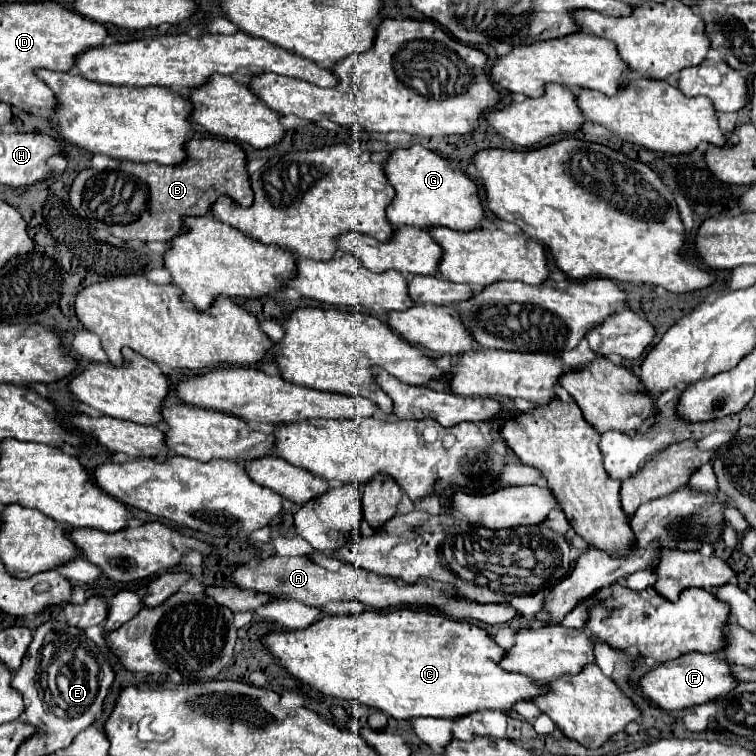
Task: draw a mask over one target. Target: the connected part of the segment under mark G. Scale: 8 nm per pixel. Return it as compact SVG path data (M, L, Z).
M415 143L409 149L391 153L385 165L385 175L397 195L387 207L387 217L395 227L449 227L455 231L475 231L485 219L485 205L479 185L459 169L453 169L447 159Z

